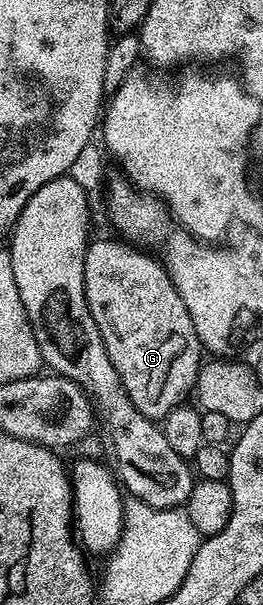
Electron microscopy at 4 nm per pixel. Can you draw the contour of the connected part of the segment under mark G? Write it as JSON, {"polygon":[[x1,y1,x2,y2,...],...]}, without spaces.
{"polygon":[[125,240,94,241,84,255,84,295,124,391,145,417,165,419,195,392,204,350,166,268]]}

